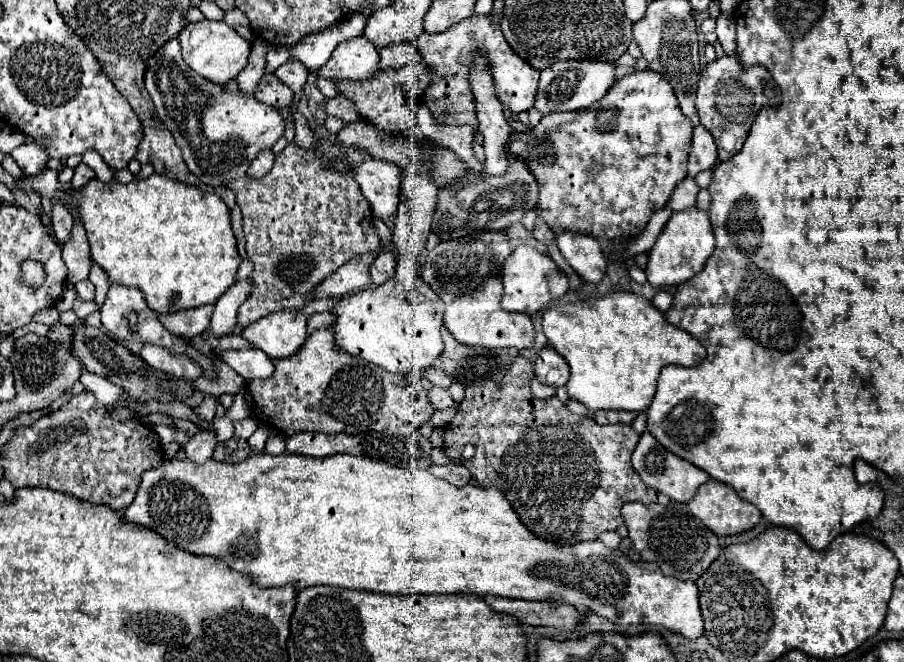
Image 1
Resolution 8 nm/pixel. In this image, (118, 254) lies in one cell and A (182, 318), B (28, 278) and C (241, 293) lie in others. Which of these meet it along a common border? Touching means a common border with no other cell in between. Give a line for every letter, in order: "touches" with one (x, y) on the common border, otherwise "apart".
A: touches (187, 308)
B: apart
C: touches (224, 293)

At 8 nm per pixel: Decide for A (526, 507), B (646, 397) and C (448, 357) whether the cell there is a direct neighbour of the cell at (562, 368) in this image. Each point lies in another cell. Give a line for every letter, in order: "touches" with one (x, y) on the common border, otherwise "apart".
A: touches (534, 369)
B: touches (565, 361)
C: apart

